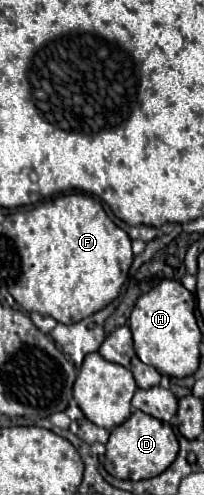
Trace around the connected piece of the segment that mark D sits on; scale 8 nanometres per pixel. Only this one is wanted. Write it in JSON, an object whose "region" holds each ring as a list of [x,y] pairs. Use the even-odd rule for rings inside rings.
{"region":[[[135,411],[125,423],[115,427],[111,431],[111,437],[107,441],[107,473],[111,473],[117,479],[151,479],[161,475],[177,457],[179,443],[169,423],[157,421],[155,417],[149,417],[147,413]]]}

